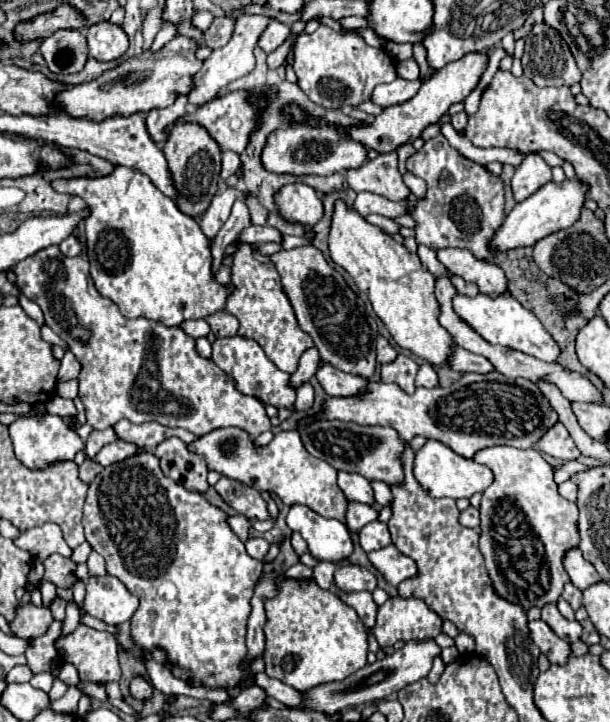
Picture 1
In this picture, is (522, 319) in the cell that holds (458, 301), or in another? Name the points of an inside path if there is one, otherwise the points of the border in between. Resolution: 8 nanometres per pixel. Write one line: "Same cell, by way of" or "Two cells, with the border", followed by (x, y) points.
Same cell, by way of (494, 322)

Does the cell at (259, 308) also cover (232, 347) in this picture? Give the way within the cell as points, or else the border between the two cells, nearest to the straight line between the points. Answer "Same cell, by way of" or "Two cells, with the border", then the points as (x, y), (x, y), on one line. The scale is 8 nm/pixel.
Two cells, with the border (237, 335), (257, 342), (271, 359), (271, 362), (279, 370), (290, 375)

